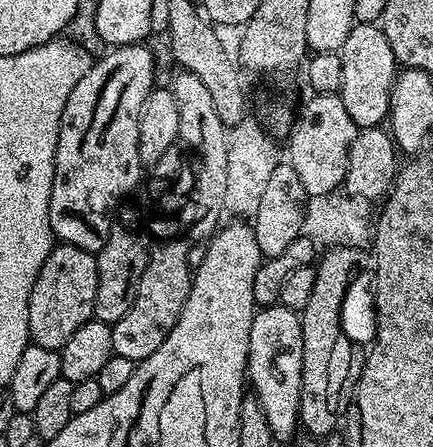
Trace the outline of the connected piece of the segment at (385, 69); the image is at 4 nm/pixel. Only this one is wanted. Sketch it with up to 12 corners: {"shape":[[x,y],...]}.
{"shape":[[377,23],[339,54],[339,94],[361,129],[389,118],[399,64]]}

